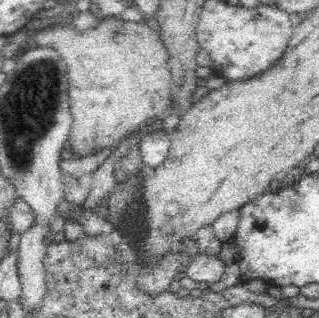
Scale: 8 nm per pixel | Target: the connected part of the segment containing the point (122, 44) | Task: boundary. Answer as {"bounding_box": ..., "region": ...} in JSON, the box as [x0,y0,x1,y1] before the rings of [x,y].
{"bounding_box":[33,16,172,159],"region":[[[119,16],[100,19],[95,28],[77,30],[65,22],[41,28],[33,40],[38,47],[53,47],[67,63],[69,105],[73,124],[67,138],[71,159],[115,148],[148,118],[160,115],[171,103],[172,72],[167,47],[155,24],[129,22]]]}

